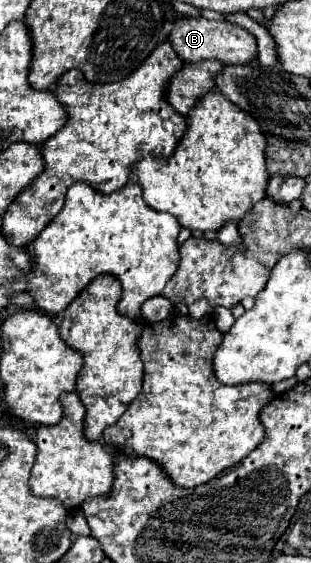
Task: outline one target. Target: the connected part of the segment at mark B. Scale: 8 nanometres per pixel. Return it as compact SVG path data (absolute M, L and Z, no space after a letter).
M180 16L174 20L174 28L168 34L168 42L182 62L200 62L206 58L216 58L224 64L248 64L256 58L258 46L256 38L244 28L230 22L216 22L206 18L190 18Z

